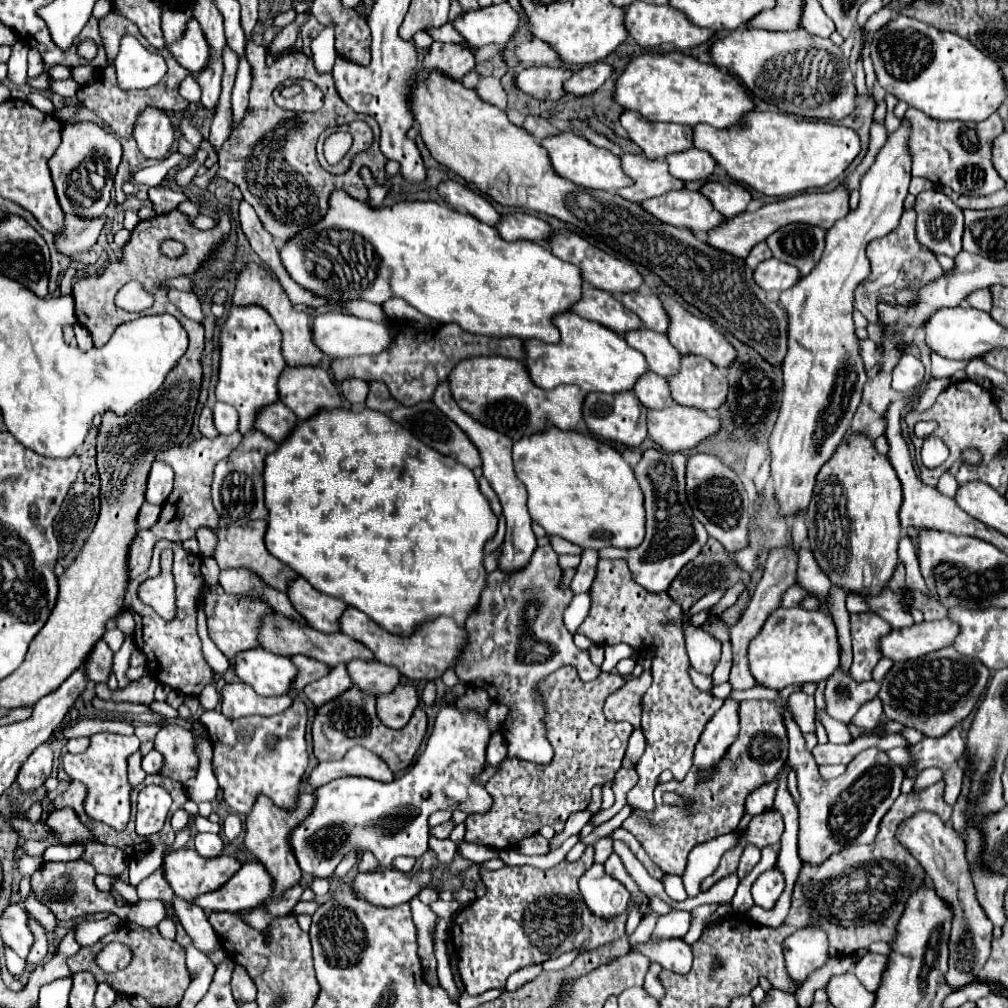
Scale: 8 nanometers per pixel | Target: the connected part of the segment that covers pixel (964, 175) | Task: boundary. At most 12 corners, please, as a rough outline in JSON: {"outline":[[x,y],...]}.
{"outline":[[909,107],[913,175],[959,195],[1005,187],[985,121],[933,121]]}

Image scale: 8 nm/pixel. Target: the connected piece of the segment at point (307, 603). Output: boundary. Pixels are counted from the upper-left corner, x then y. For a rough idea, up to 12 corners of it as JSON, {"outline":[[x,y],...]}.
{"outline":[[303,577],[289,581],[287,597],[307,625],[339,629],[347,607],[313,589]]}

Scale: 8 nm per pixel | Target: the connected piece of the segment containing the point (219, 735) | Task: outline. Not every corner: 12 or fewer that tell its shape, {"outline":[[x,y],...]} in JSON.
{"outline":[[301,699],[271,717],[203,711],[213,773],[247,815],[293,807],[307,767]]}

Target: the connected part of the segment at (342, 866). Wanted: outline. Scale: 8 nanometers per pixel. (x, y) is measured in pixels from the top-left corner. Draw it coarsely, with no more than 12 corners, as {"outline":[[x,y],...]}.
{"outline":[[353,851],[337,865],[335,877],[343,877],[357,865]]}

